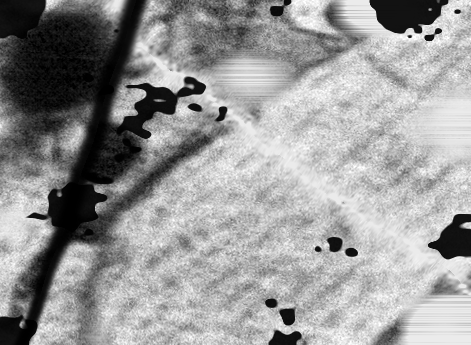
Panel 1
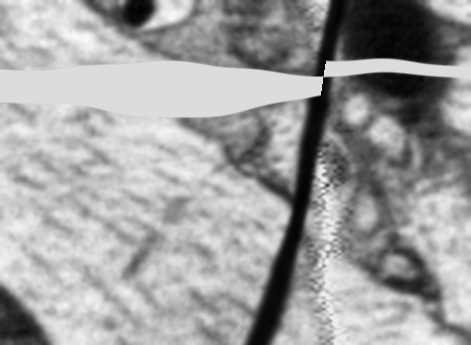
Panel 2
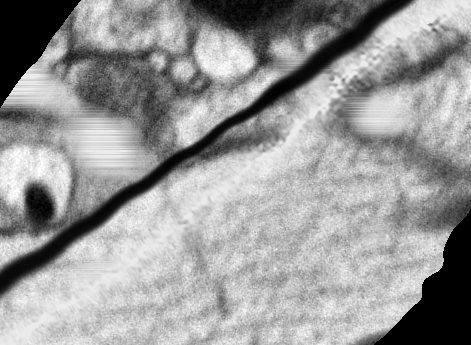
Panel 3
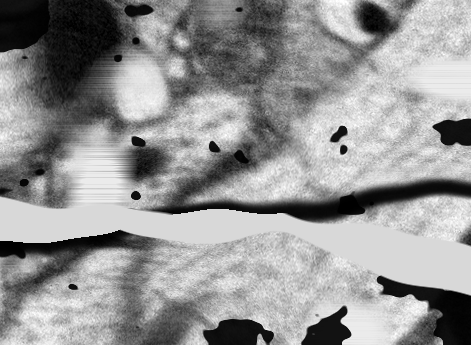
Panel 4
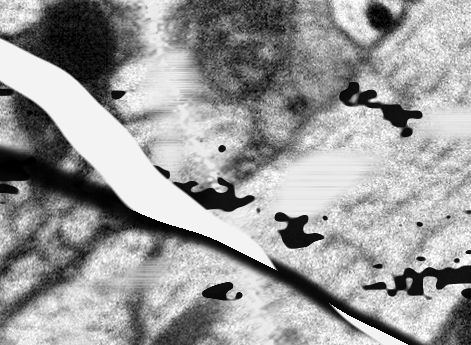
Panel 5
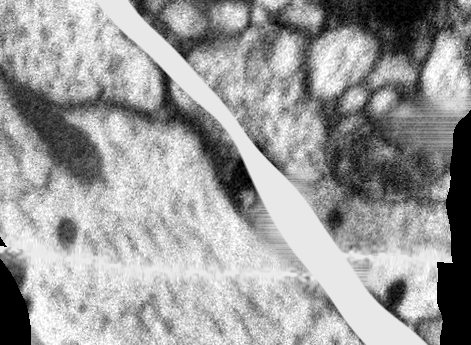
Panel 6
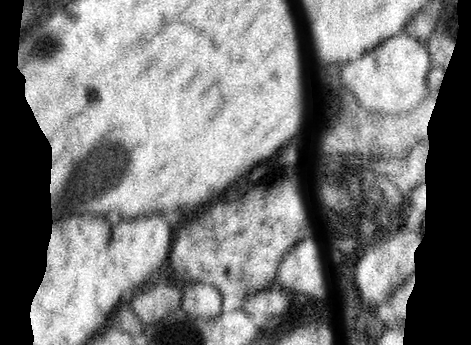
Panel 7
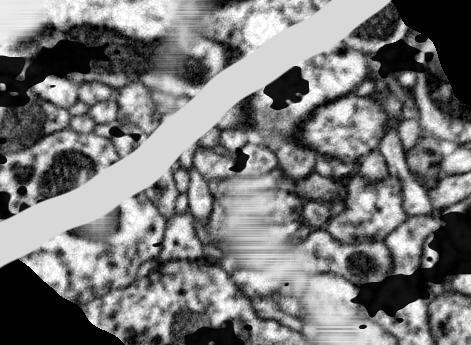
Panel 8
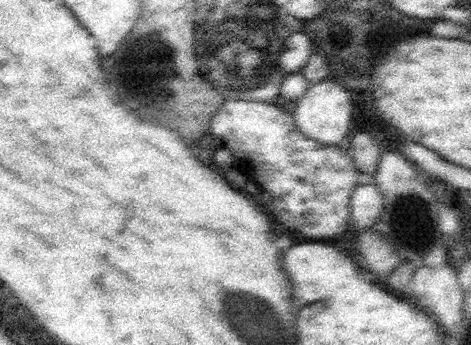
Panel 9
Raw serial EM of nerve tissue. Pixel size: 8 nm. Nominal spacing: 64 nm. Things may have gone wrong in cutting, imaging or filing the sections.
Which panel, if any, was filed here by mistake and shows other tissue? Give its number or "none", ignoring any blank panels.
8

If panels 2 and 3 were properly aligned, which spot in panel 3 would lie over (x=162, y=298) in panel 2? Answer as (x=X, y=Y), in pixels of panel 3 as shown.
(x=259, y=289)

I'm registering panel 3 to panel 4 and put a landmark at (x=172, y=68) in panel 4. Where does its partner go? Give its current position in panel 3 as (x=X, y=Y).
(x=187, y=70)

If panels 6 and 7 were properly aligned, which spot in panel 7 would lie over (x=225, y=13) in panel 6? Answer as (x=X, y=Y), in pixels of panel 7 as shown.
(x=198, y=312)

